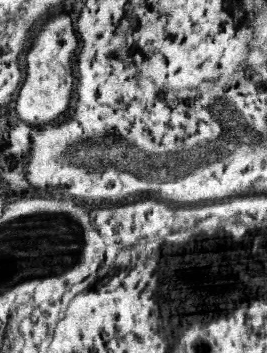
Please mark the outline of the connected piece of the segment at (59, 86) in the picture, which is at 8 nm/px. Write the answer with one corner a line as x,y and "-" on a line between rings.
55,16
47,20
35,34
31,48
25,56
25,82
17,94
17,114
21,120
29,124
49,124
69,110
71,92
73,92
73,50
77,50
79,38
75,36
75,28
69,16

